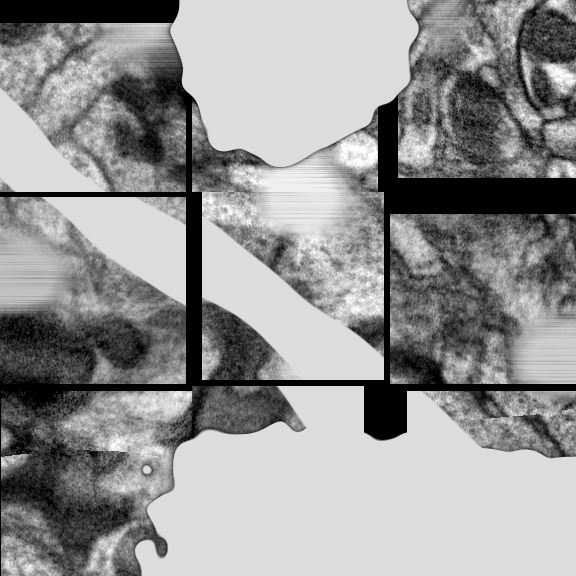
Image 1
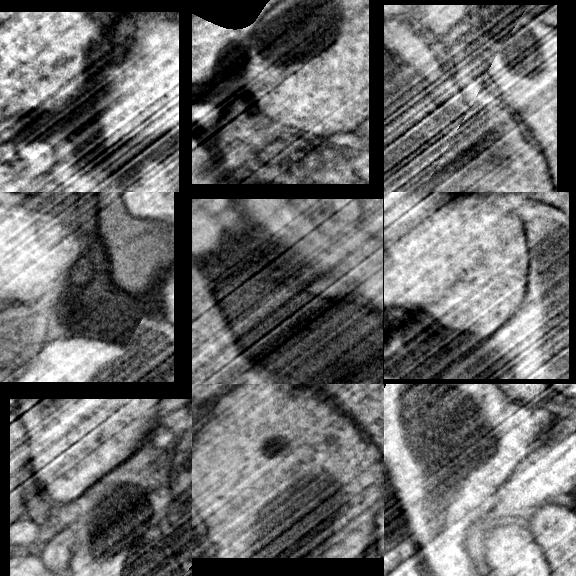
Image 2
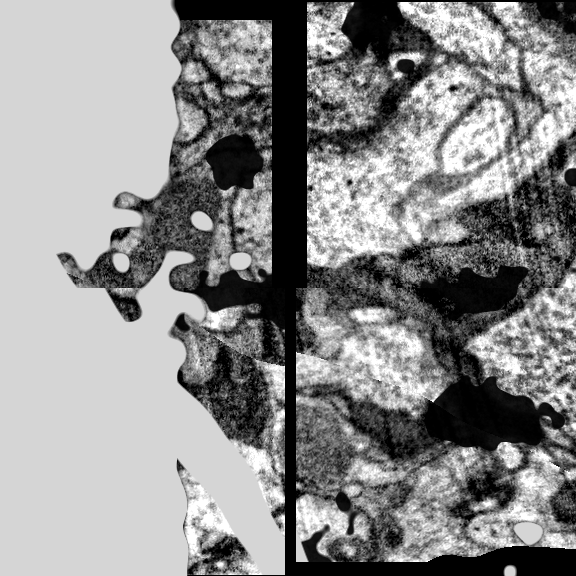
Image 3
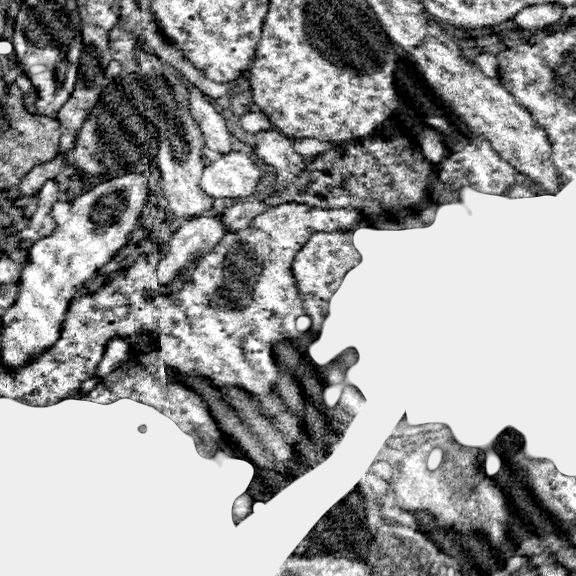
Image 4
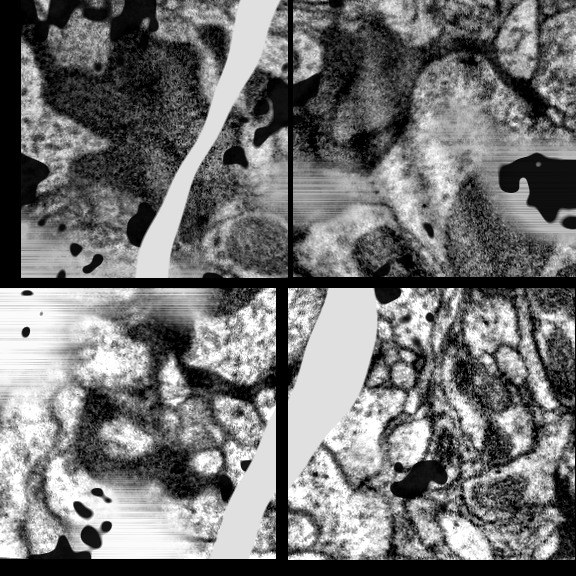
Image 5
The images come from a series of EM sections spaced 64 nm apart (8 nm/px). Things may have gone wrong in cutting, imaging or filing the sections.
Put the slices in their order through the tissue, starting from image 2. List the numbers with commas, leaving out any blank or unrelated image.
2, 3, 4, 1, 5

